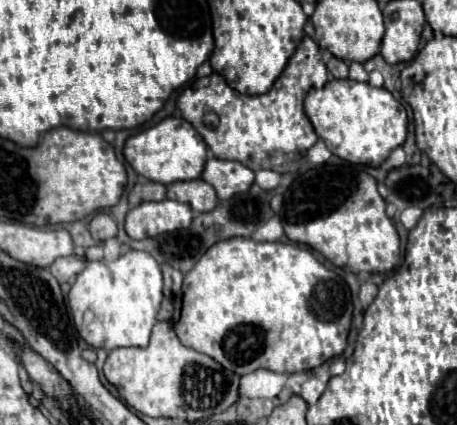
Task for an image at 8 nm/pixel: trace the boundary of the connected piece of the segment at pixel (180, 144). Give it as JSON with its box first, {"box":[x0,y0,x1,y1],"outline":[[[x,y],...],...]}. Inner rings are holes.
{"box":[124,117,208,185],"outline":[[[166,117],[158,125],[132,135],[124,145],[124,157],[132,165],[132,169],[150,181],[158,181],[164,185],[198,179],[204,171],[206,151],[208,147],[204,145],[200,133],[196,133],[196,129],[180,117]]]}

